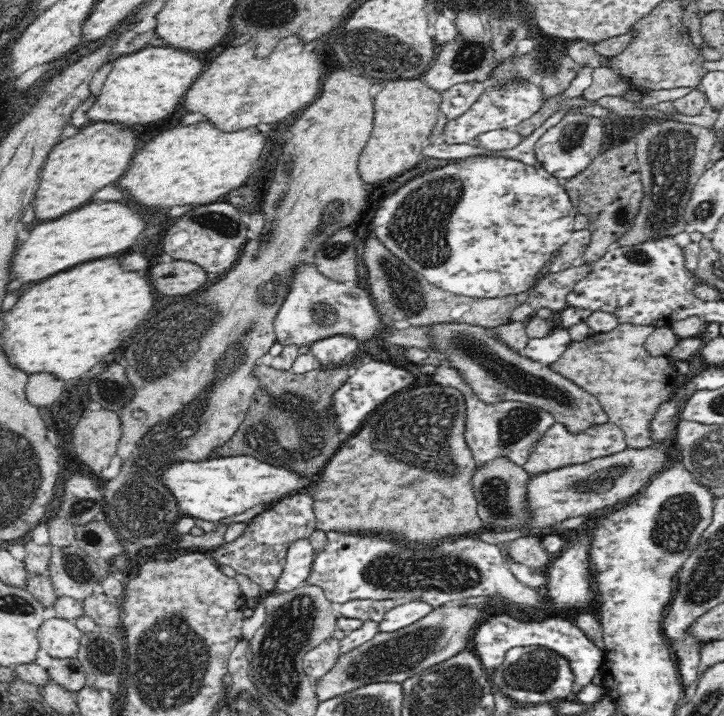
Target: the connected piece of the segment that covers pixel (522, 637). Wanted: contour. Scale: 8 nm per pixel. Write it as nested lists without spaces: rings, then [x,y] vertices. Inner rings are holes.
[[[491,615],[476,626],[470,648],[483,662],[485,670],[494,670],[504,662],[505,654],[517,646],[532,646],[548,648],[560,653],[570,661],[570,669],[574,673],[573,692],[580,692],[582,688],[592,682],[592,678],[600,673],[604,666],[604,650],[590,640],[574,622],[562,616],[547,616],[540,619],[512,618],[509,615]]]

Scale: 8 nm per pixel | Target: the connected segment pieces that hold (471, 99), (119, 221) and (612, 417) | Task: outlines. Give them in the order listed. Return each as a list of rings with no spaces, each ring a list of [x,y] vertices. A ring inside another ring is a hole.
[[[480,81],[462,82],[444,90],[441,93],[441,110],[444,114],[444,119],[441,120],[456,120],[458,116],[464,114],[464,111],[470,108],[480,95],[485,91],[484,86]]]
[[[122,202],[88,204],[58,220],[50,220],[46,224],[36,226],[30,232],[30,238],[22,246],[18,246],[12,258],[12,272],[18,280],[24,282],[44,280],[52,274],[68,270],[70,266],[102,256],[112,256],[120,250],[134,246],[144,228],[146,228],[144,214],[134,206]]]
[[[620,323],[614,330],[607,333],[595,333],[584,341],[570,341],[560,358],[549,368],[564,378],[574,382],[578,387],[596,397],[604,411],[608,413],[608,420],[614,423],[624,433],[627,446],[630,448],[650,448],[654,446],[650,420],[656,416],[660,404],[669,401],[669,397],[677,391],[679,375],[670,365],[667,355],[650,355],[646,349],[646,339],[654,332],[655,327]]]

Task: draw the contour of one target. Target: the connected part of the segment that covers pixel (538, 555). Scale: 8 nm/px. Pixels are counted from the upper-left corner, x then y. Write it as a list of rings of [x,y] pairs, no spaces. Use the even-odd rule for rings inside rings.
[[[523,536],[508,542],[507,556],[514,562],[523,564],[529,569],[544,568],[550,566],[553,556],[546,552],[540,536]]]

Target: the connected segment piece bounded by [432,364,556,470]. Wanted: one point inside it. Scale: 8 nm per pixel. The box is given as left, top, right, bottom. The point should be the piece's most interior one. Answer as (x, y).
(511, 429)

